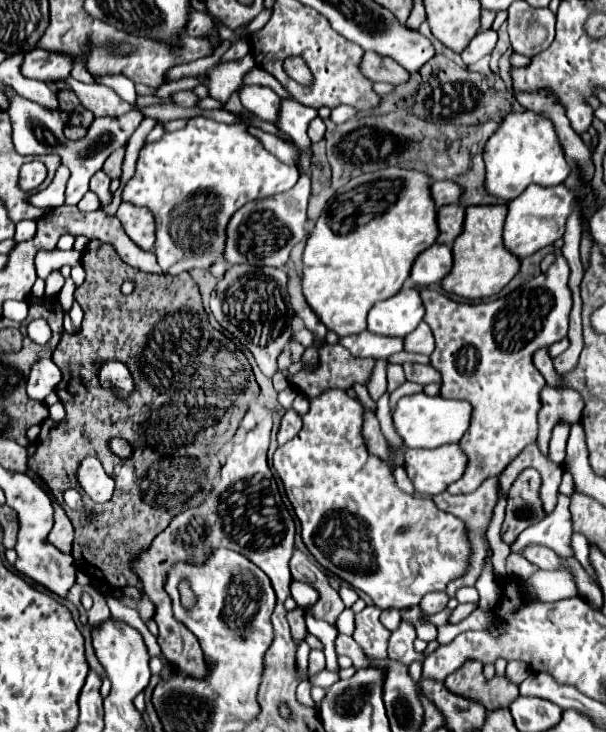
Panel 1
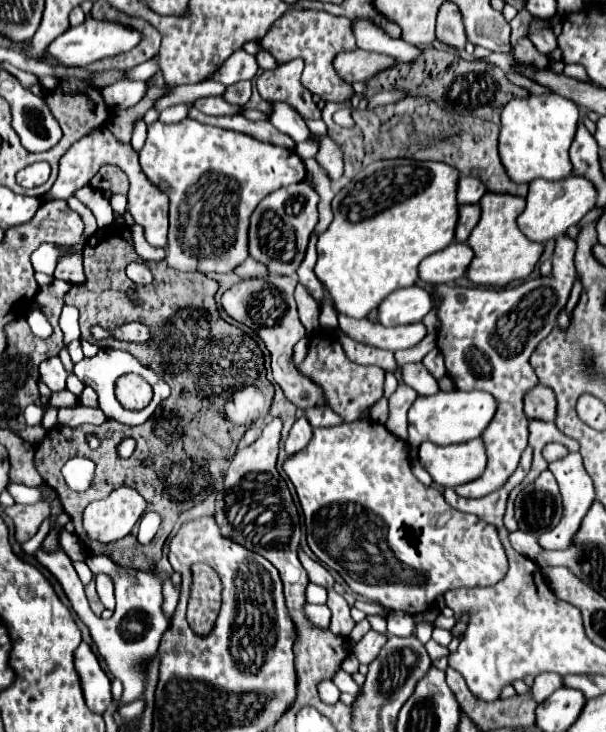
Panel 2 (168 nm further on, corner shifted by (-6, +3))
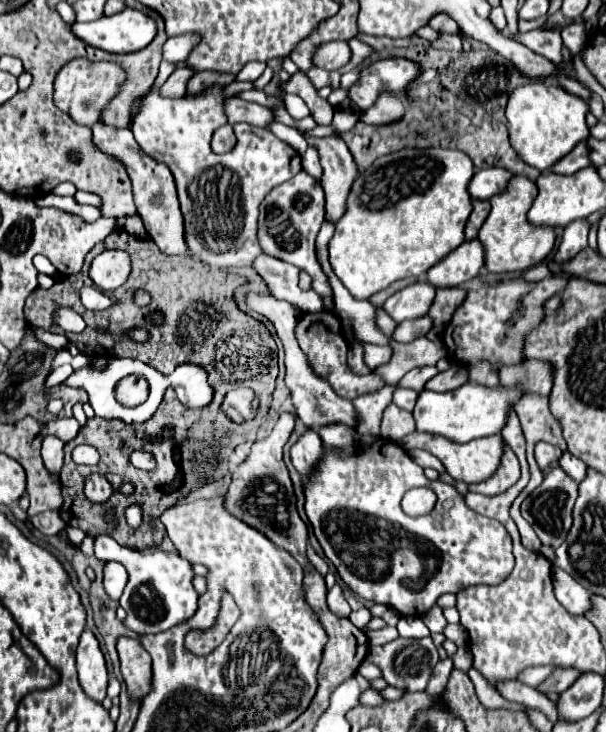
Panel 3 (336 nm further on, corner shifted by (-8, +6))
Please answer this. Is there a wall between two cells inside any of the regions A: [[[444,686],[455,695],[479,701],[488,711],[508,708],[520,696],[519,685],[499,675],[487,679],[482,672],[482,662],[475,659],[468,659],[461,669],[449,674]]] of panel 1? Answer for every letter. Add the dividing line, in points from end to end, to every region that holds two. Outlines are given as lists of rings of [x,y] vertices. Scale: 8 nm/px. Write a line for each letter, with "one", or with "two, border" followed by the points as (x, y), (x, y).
A: one

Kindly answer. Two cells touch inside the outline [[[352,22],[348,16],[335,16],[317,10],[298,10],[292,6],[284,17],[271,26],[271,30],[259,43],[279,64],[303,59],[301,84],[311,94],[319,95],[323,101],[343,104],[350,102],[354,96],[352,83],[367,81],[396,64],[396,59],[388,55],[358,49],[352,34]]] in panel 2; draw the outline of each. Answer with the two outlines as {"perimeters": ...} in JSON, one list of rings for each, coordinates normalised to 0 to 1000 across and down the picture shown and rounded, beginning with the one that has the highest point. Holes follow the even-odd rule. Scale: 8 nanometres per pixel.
{"perimeters":[[[[482,8],[474,19],[459,26],[447,41],[442,42],[429,61],[439,67],[460,87],[474,86],[480,82],[500,81],[502,93],[497,104],[497,115],[507,120],[513,128],[526,130],[533,138],[556,141],[578,139],[584,131],[584,123],[579,115],[573,115],[566,107],[553,98],[550,93],[550,81],[564,70],[583,70],[591,67],[584,46],[581,46],[581,27],[574,22],[553,22],[535,15],[523,14],[492,14]]],[[[587,67],[564,70],[550,81],[550,93],[573,115],[606,111],[627,97],[652,90],[653,81],[635,74]]]]}

